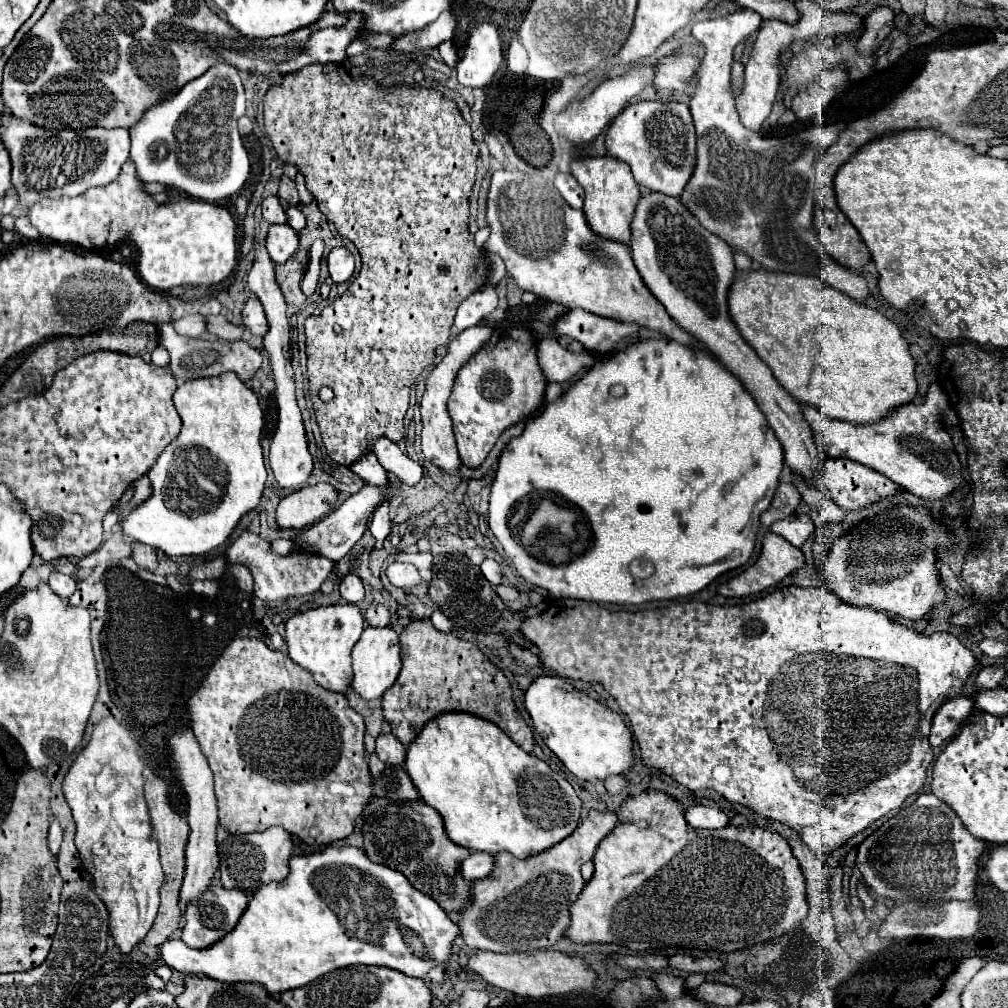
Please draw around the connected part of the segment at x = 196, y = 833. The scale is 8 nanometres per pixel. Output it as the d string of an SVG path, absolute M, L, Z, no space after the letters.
M192 730L176 732L176 736L170 738L172 748L172 768L178 774L178 780L182 782L186 794L188 794L188 824L190 824L190 838L186 846L186 874L184 884L180 888L180 906L186 910L196 898L200 898L212 884L212 878L218 870L218 848L216 848L216 826L218 826L218 808L216 808L216 796L212 788L212 770L206 762L206 756L200 752L200 746L196 744L196 738Z

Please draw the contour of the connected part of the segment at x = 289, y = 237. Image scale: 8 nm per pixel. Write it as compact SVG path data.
M272 224L268 228L266 248L276 264L284 264L298 248L298 234L288 224Z

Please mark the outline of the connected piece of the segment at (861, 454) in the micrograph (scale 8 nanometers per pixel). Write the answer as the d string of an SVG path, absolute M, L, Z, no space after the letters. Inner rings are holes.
M932 384L926 394L926 404L904 404L890 410L888 416L876 424L852 424L844 420L832 420L818 408L806 402L798 402L806 422L814 430L816 446L828 458L848 458L852 462L874 468L882 476L890 478L900 488L922 496L926 500L944 498L956 488L962 488L962 464L956 460L956 452L944 426L944 412L950 406L946 392Z

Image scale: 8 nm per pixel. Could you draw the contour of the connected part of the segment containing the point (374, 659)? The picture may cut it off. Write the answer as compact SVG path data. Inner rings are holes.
M368 626L352 650L352 666L354 666L354 678L350 686L366 700L380 698L396 682L402 670L400 634L392 626L386 626L386 628Z

